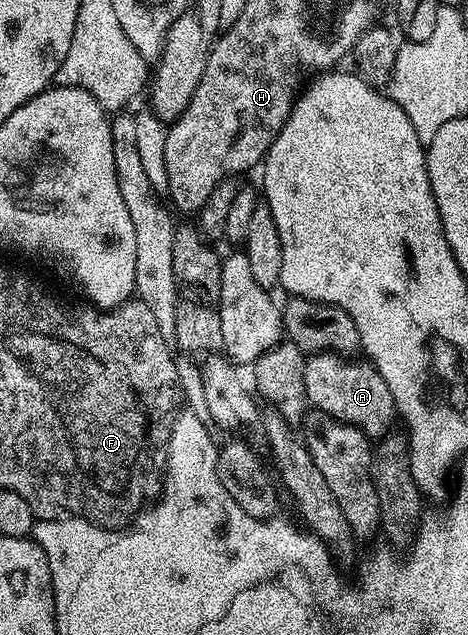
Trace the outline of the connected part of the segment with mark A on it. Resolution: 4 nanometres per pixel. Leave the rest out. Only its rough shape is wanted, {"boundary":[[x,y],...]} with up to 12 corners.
{"boundary":[[312,354],[314,409],[378,440],[397,422],[370,361]]}

